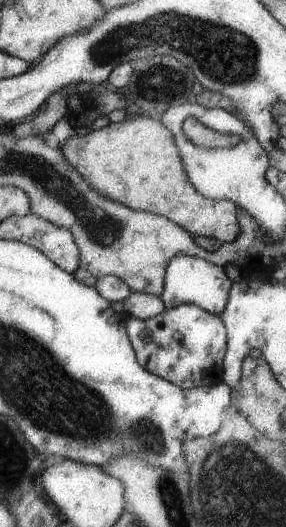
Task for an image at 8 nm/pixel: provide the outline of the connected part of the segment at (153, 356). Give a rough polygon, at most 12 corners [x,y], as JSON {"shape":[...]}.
{"shape":[[193,303],[127,317],[137,361],[182,389],[223,377],[226,328]]}

